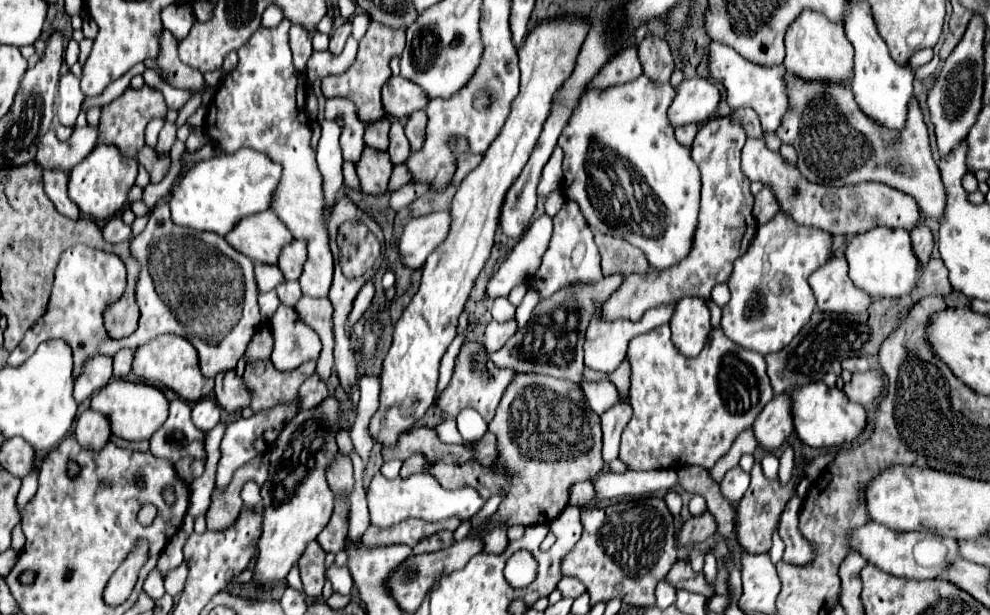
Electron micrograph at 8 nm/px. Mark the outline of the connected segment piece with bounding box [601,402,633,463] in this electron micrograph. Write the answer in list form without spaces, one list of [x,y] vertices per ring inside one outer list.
[[[618,402],[601,415],[603,429],[603,461],[609,463],[617,457],[621,431],[633,414],[632,407],[627,403]]]

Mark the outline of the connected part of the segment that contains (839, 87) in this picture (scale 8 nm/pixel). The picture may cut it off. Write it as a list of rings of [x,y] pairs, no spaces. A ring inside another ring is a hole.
[[[787,73],[785,91],[789,107],[775,133],[783,143],[795,147],[799,157],[797,167],[805,179],[811,183],[835,187],[879,181],[911,195],[925,215],[937,221],[941,219],[945,207],[945,189],[939,169],[931,157],[927,125],[923,123],[923,113],[915,97],[909,103],[905,127],[895,131],[883,127],[869,115],[863,115],[853,99],[851,85],[847,83],[807,81]]]

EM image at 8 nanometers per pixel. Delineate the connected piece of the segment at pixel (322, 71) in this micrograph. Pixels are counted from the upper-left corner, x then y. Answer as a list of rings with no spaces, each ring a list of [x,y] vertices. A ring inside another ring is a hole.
[[[353,37],[347,39],[343,53],[333,55],[331,51],[315,51],[307,63],[307,71],[305,71],[305,81],[313,81],[317,77],[327,77],[327,75],[339,75],[343,73],[353,61],[355,61],[355,53],[357,53],[357,41]]]

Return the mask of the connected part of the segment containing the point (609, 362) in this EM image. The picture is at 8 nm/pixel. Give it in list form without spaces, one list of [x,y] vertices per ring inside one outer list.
[[[595,303],[595,311],[593,311],[591,319],[589,319],[589,327],[587,327],[587,333],[585,333],[585,345],[583,345],[583,351],[585,351],[585,367],[595,369],[595,371],[601,371],[601,373],[611,373],[625,359],[627,345],[629,345],[629,341],[633,337],[637,337],[637,335],[653,329],[655,325],[669,323],[669,319],[671,319],[671,307],[675,307],[675,303],[673,305],[667,305],[667,307],[653,309],[641,321],[629,321],[629,319],[609,321],[609,319],[603,319],[601,307],[603,307],[603,303]]]

